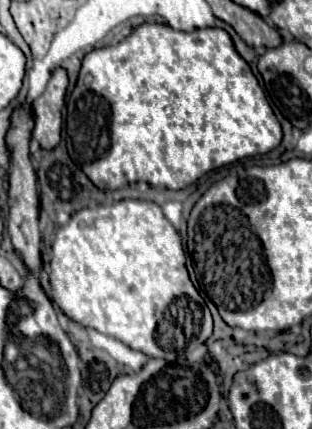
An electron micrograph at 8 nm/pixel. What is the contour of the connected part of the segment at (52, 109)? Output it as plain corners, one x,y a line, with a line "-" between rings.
55,69
45,93
29,105
33,113
35,127
31,131
31,137
39,141
41,149
53,149
59,143
61,133
61,109
63,99
67,91
67,73
65,69

